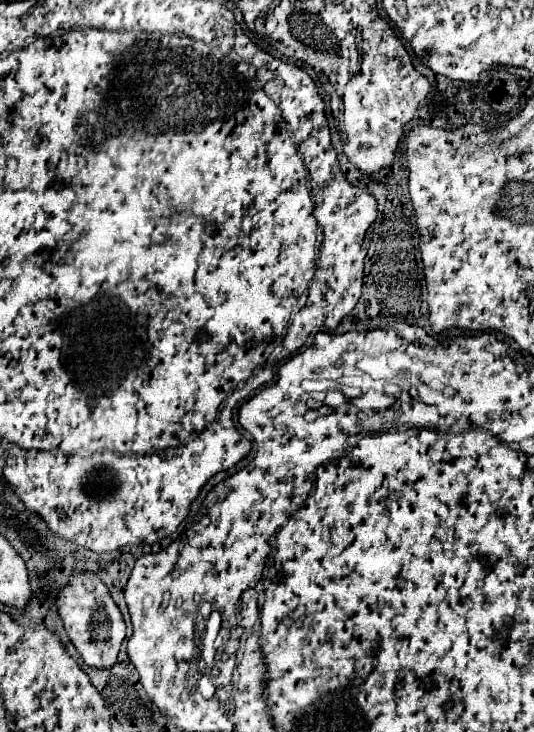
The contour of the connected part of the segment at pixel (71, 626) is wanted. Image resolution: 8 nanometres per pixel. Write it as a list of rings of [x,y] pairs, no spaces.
[[[72,571],[68,583],[60,589],[56,599],[58,613],[62,617],[64,629],[80,653],[82,661],[92,667],[112,667],[116,663],[120,645],[126,637],[126,625],[122,613],[118,611],[116,603],[110,597],[108,587],[96,573],[88,571]]]

